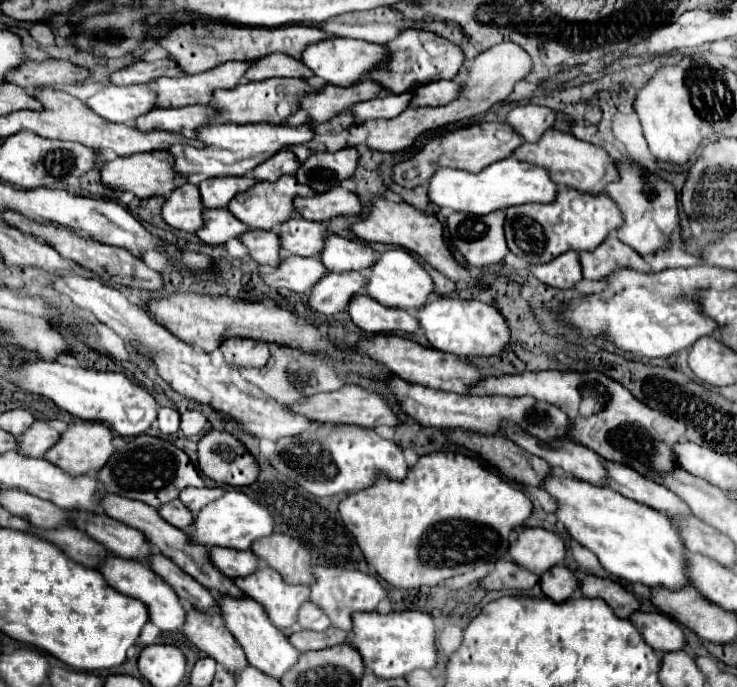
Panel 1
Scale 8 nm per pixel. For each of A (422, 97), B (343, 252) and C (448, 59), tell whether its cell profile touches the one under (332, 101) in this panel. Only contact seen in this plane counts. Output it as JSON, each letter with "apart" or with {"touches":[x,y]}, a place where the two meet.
{"A":"apart","B":"apart","C":{"touches":[376,83]}}

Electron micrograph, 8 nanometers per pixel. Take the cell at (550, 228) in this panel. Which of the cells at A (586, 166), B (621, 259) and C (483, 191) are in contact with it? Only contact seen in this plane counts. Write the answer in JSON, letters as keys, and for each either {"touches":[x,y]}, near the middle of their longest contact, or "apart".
{"A":{"touches":[581,191]},"B":{"touches":[598,245]},"C":{"touches":[535,202]}}

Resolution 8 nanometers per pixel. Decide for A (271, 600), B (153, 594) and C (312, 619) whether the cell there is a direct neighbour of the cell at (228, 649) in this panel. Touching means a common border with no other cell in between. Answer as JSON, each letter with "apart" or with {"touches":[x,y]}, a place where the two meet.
{"A":"apart","B":{"touches":[185,619]},"C":"apart"}

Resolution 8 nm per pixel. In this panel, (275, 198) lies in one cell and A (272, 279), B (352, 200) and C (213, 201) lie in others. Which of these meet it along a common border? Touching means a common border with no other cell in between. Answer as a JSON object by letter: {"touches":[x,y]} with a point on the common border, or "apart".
{"A":"apart","B":{"touches":[298,197]},"C":{"touches":[241,192]}}

